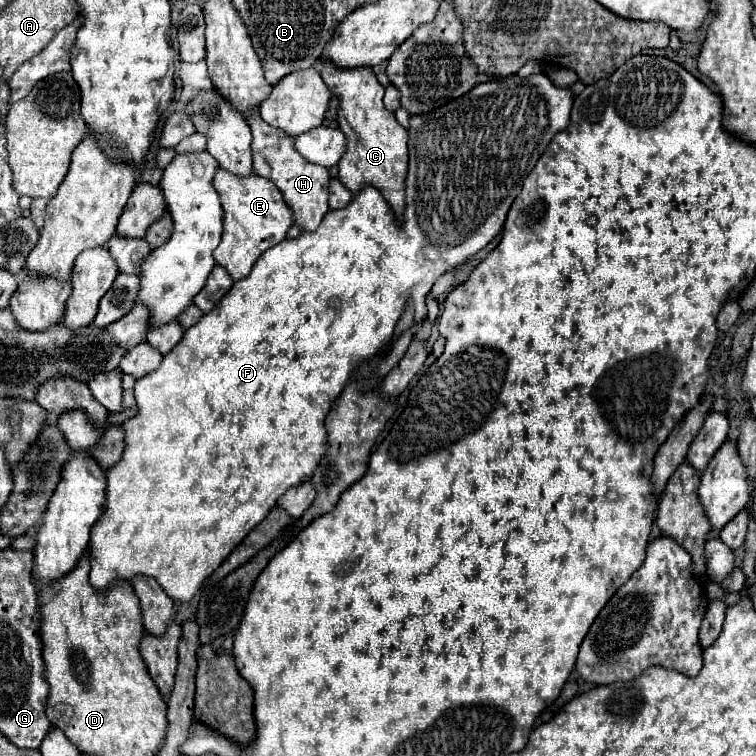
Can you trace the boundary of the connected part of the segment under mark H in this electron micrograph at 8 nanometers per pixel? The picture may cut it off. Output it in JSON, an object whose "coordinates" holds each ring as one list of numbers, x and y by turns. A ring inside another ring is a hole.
{"coordinates":[[250,111,250,129,252,129,252,153,254,153,254,173,262,175,270,181,276,183,276,187,282,191,286,203,294,211,296,225,300,225,304,231,314,231,324,215,330,211,328,209,328,183,330,183,330,173,326,167,314,165,306,161,296,149,294,149,294,137,284,133,282,129,270,127,258,111]]}

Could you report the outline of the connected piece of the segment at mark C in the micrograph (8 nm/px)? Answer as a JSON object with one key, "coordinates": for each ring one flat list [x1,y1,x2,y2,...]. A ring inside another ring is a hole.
{"coordinates":[[324,63,320,67,322,79,328,89,340,99,338,123,346,133,348,149,338,163,338,179,346,185,346,189,356,195,364,187,372,185,382,193,382,197,390,203,392,211,402,221,406,209,406,171,408,171,408,131,396,121,394,113,390,113,382,105,384,87,378,83,372,69,340,69]]}

